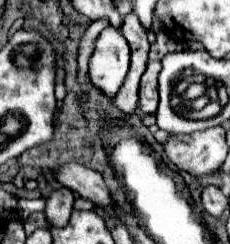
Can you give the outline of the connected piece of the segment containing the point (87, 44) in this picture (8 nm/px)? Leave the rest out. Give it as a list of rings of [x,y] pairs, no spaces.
[[[107,18],[91,22],[91,26],[87,28],[87,32],[85,32],[85,36],[83,36],[81,44],[79,44],[79,82],[81,82],[81,86],[83,86],[83,92],[89,90],[85,76],[87,76],[89,58],[91,58],[91,54],[93,54],[93,42],[95,42],[97,34],[99,34],[103,28],[107,28],[107,26],[109,26],[109,20],[107,20]]]

